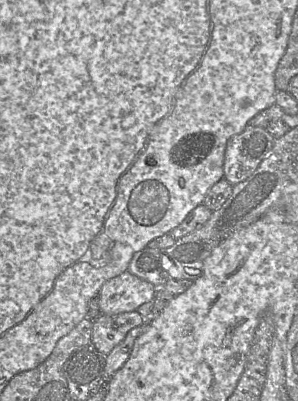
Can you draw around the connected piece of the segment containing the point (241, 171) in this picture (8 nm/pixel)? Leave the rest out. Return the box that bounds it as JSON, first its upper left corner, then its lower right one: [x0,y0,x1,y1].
[223,124,275,185]

